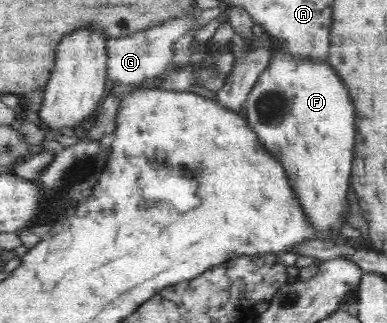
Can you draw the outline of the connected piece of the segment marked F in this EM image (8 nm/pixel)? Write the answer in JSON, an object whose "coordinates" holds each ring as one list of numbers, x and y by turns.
{"coordinates":[[275,52,269,66,259,75,244,104,245,117,249,128,257,134,261,146,267,153,273,154,283,164,289,185,297,195,297,204,305,213,314,232,339,230,341,220,347,212,347,186,350,184,352,162,354,159,355,125,354,107,349,97,349,89,337,71,329,64,303,60,303,57]]}

